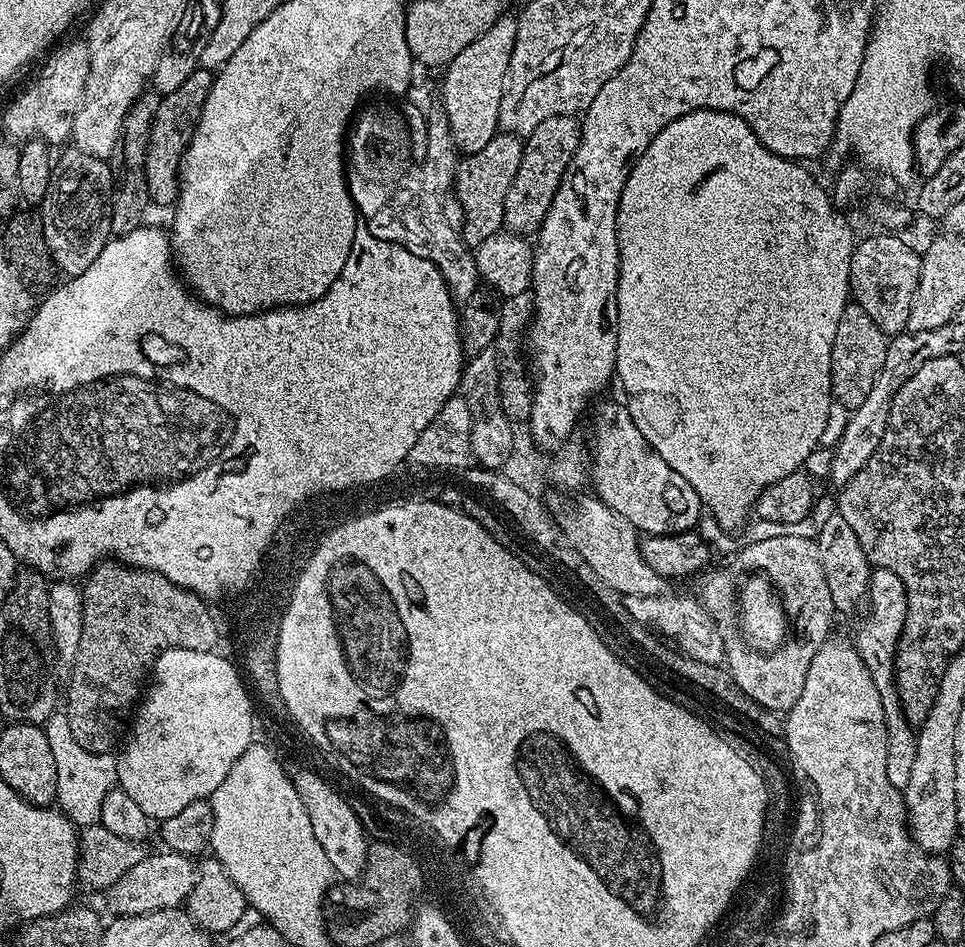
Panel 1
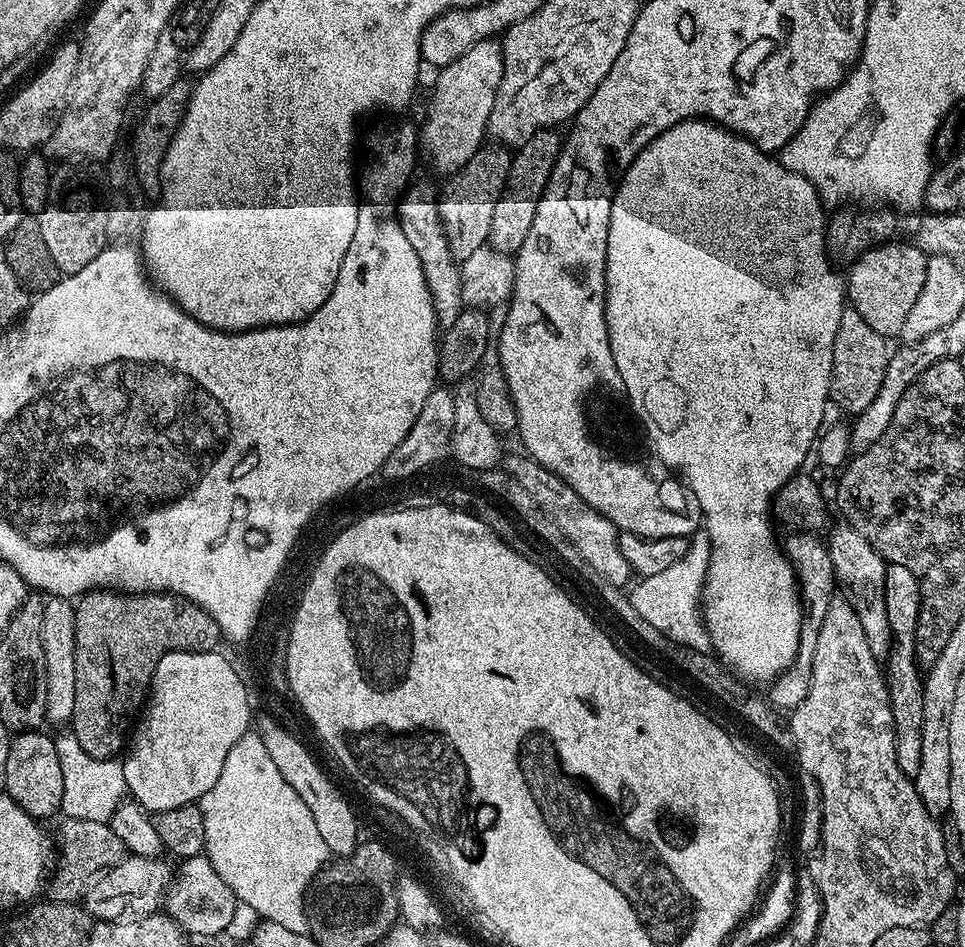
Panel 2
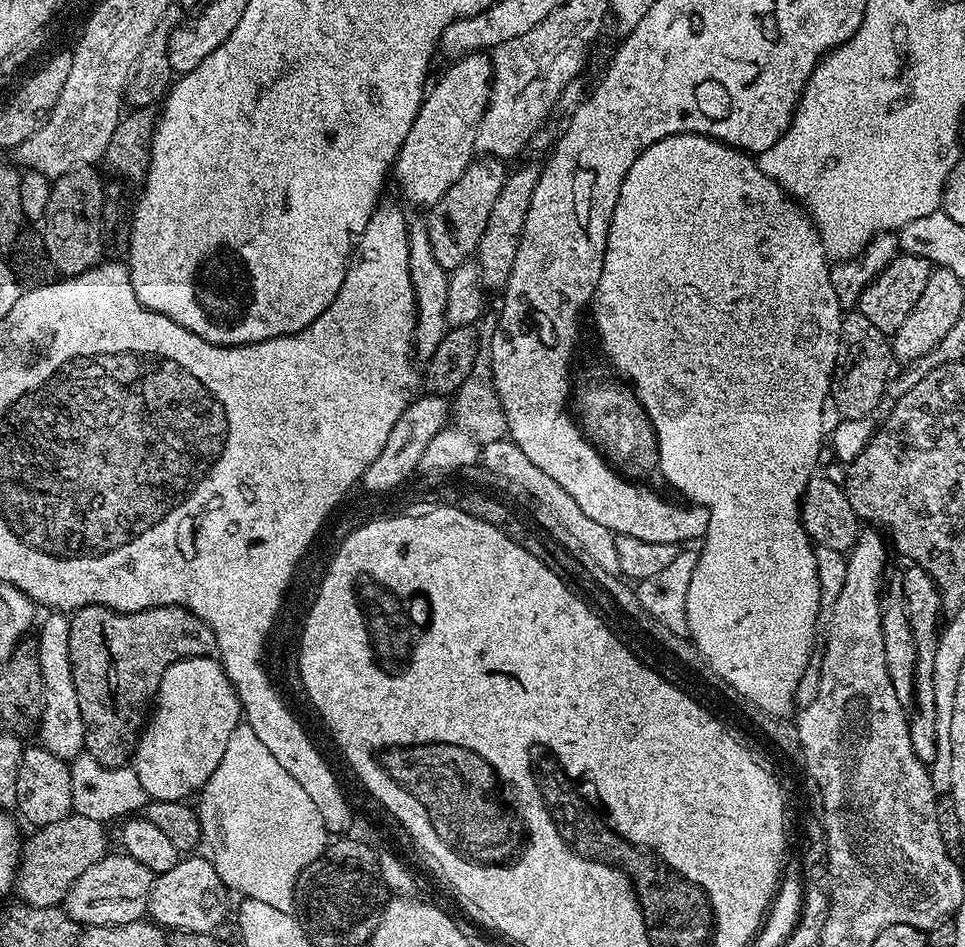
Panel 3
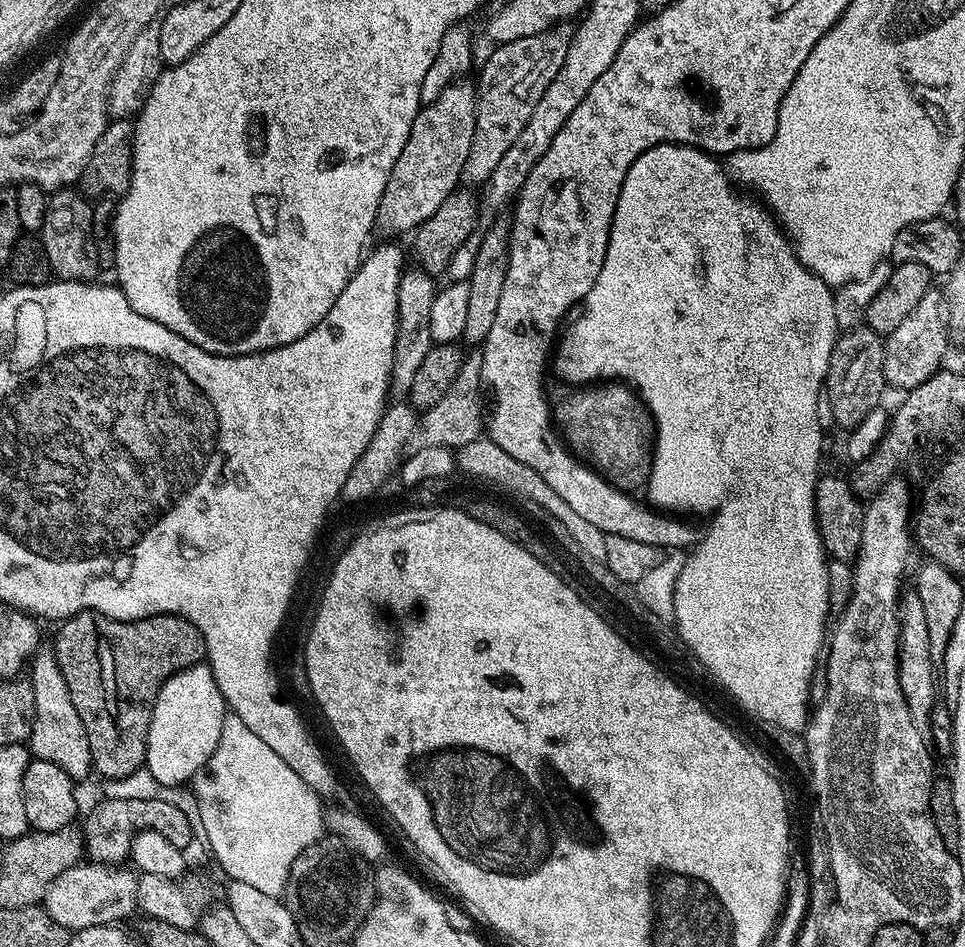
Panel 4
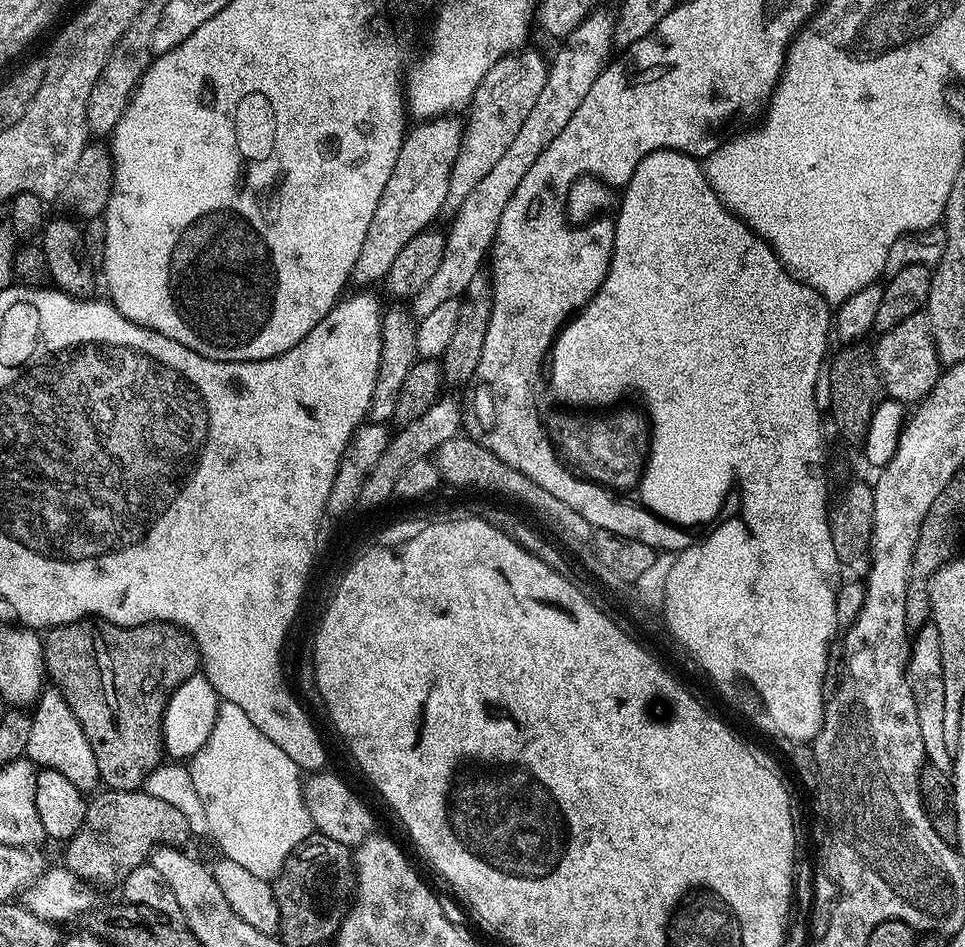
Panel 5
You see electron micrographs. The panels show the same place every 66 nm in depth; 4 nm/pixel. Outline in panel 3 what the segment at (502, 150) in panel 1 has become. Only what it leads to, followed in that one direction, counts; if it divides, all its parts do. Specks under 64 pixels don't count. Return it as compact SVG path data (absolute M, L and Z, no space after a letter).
M481 155L479 158L473 159L464 172L464 176L458 178L458 182L454 182L454 186L450 186L450 190L446 190L446 194L442 194L442 198L438 198L438 202L427 209L426 227L430 238L430 250L434 250L434 258L438 258L438 266L451 270L469 263L475 257L476 247L482 238L482 230L486 230L490 210L498 198L498 190L502 190L505 175L505 161L498 160L495 156Z

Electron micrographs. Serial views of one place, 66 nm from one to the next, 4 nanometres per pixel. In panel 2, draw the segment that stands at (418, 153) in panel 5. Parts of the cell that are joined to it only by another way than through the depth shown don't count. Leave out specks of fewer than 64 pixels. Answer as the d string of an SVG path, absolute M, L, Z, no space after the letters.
M499 39L483 40L462 58L439 69L436 89L428 104L428 117L422 124L422 148L428 151L432 164L440 172L455 174L478 149L485 147L488 136L490 110L494 110L494 98L498 98L498 86L504 69L504 46Z

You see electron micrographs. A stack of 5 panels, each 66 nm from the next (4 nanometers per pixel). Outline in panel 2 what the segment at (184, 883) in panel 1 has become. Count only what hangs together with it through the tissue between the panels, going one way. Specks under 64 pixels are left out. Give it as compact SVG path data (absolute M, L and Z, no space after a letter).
M125 855L124 861L89 883L82 896L82 907L97 921L137 920L161 911L169 888L174 883L174 868L160 856Z

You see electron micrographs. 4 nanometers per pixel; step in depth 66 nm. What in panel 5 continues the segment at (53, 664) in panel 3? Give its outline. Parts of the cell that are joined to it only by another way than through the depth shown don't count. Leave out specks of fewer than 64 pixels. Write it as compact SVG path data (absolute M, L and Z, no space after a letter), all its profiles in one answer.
M54 686L45 687L35 702L31 717L30 742L26 742L27 759L40 768L53 768L58 770L58 774L66 774L66 778L70 778L81 792L91 793L101 783L98 758L94 758L94 750L90 750L90 742L78 718L74 718L74 710L70 710L66 698L62 698Z

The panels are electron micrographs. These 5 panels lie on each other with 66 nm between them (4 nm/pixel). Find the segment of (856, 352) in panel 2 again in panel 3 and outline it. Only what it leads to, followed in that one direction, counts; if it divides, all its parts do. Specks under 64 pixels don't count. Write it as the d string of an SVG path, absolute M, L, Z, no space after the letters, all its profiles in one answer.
M859 310L849 311L840 321L838 358L832 371L830 404L836 407L837 417L845 420L871 417L871 412L879 409L880 399L886 395L892 364L892 345L885 332L873 326Z

